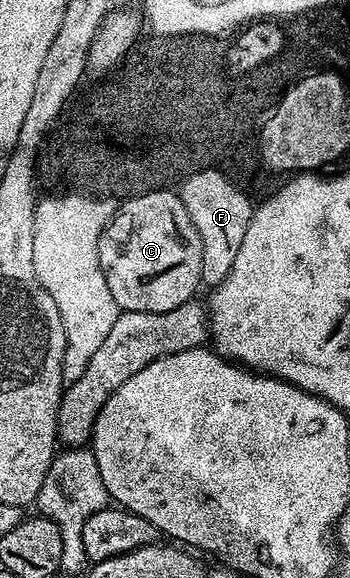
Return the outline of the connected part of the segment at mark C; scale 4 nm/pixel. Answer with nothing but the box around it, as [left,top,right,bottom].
[99,191,203,313]

